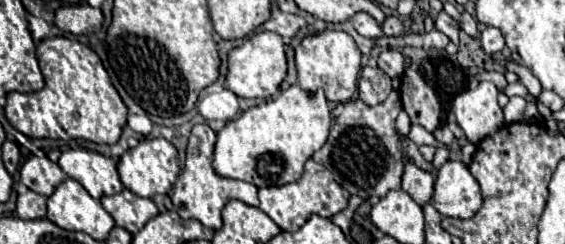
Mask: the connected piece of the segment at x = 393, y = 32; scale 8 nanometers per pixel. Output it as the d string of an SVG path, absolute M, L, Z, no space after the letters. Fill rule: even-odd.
M387 16L385 24L383 24L381 28L383 28L383 34L385 34L385 36L403 36L403 34L405 34L403 20L397 18L397 16Z

